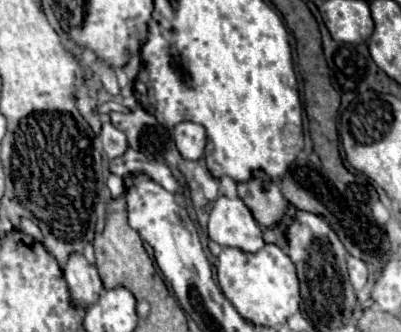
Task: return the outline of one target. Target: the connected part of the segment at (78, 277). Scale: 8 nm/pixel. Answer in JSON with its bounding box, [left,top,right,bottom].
[64,253,104,309]

